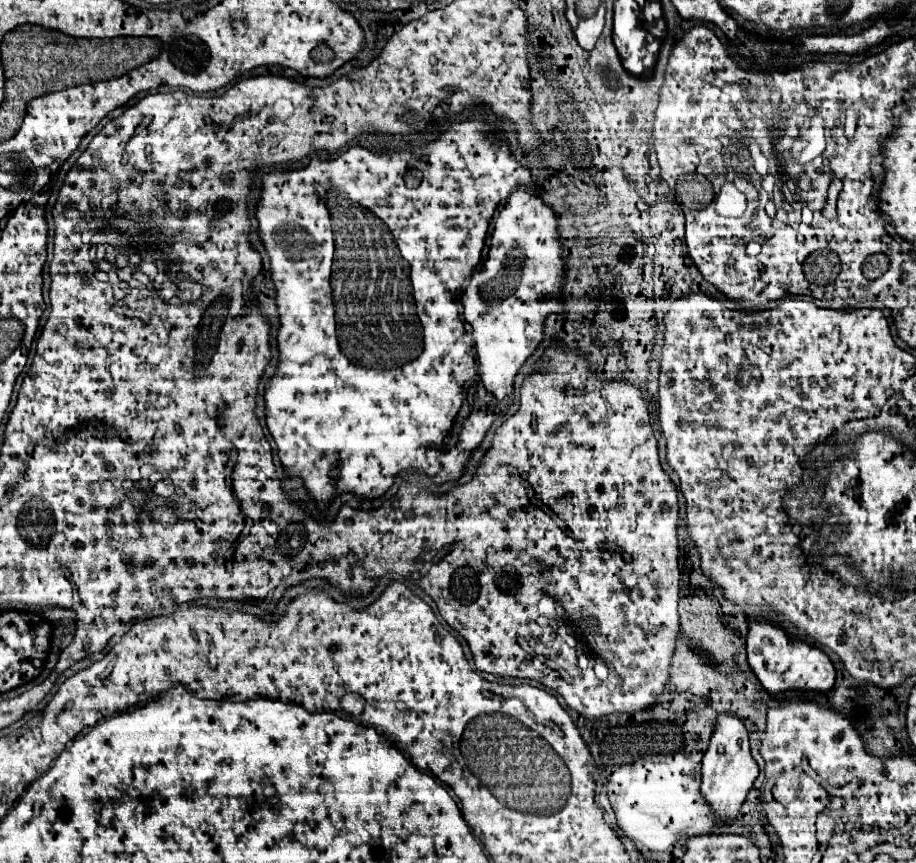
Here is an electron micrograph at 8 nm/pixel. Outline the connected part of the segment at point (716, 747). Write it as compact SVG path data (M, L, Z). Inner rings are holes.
M720 714L710 746L702 758L702 784L700 784L700 792L708 802L710 810L716 814L718 822L732 824L738 818L746 794L756 778L758 778L758 764L750 756L748 732L744 724L738 720L738 716Z

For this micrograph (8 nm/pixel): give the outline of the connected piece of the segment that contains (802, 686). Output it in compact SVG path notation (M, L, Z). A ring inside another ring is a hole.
M764 620L750 622L748 664L770 696L786 694L792 690L794 692L828 694L834 688L836 670L834 670L830 658L822 650L812 648L796 638L790 638L784 630L772 626Z

